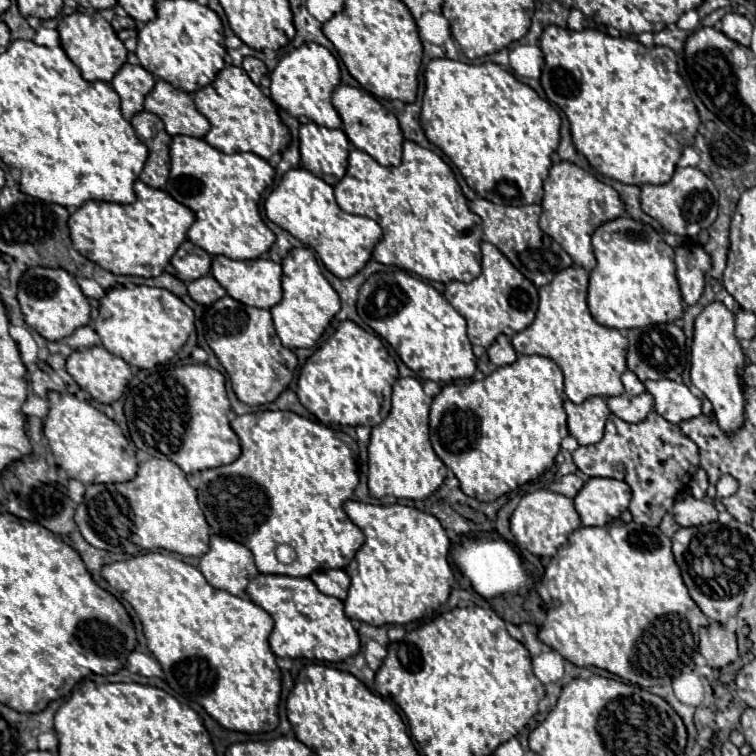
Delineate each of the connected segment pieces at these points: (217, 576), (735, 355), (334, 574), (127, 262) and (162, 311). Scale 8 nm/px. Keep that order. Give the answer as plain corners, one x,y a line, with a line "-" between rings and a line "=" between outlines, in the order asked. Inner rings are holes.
220,535
210,537
210,551
200,557
200,571
212,587
236,597
246,597
250,579
258,575
250,549
=
710,303
694,323
694,341
692,341
692,385
696,385
704,397
714,407
714,417
718,427
726,435
734,435
744,419
744,393
742,393
742,371
744,371
744,353
734,335
734,315
722,303
=
326,569
326,571
316,571
310,575
314,585
324,593
332,595
340,601
346,599
348,589
350,589
350,577
346,575
344,569
=
136,181
134,189
138,199
130,205
86,201
68,219
70,237
76,251
106,271
116,275
158,277
170,265
170,255
174,255
178,243
186,241
194,213
162,189
152,189
142,181
=
138,285
134,289
116,287
106,291
106,295
100,299
94,325
102,345
112,355
122,357
128,365
138,369
164,365
174,359
174,353
180,359
190,357
192,347
196,347
194,311
180,297
166,289

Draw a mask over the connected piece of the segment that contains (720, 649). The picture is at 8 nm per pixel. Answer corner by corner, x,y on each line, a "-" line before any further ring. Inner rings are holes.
710,623
700,631
700,653
712,669
724,669
738,657
736,635
718,623

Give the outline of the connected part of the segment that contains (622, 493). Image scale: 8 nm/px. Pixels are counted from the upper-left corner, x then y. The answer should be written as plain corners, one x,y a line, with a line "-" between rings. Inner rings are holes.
590,479
574,497
576,511
586,527
600,527
618,519
630,505
630,487
616,479

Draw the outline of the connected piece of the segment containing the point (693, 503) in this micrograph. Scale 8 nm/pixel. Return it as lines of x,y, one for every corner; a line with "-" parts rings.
686,495
682,501
674,503
670,513
682,527
698,527
702,523
718,521
718,511
710,501
698,501
690,495

